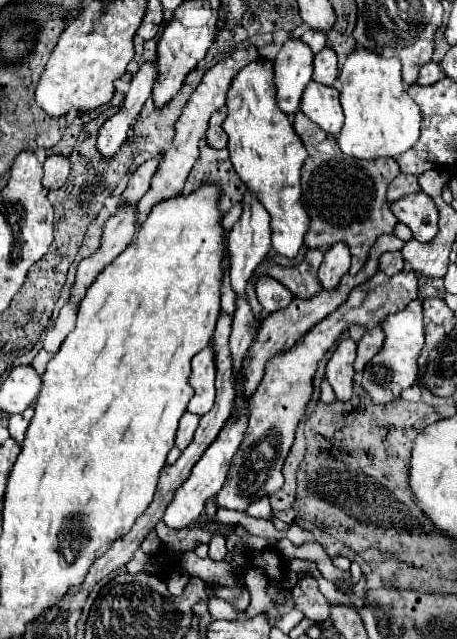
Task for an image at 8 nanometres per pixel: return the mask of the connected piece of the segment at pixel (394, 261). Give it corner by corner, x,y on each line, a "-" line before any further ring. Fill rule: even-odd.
395,251
395,253
385,253
385,255
381,255
381,259
379,259
379,271
383,271
385,275
397,275
397,273
401,273
405,269
405,261
403,261
403,257
401,257
401,253
399,251

